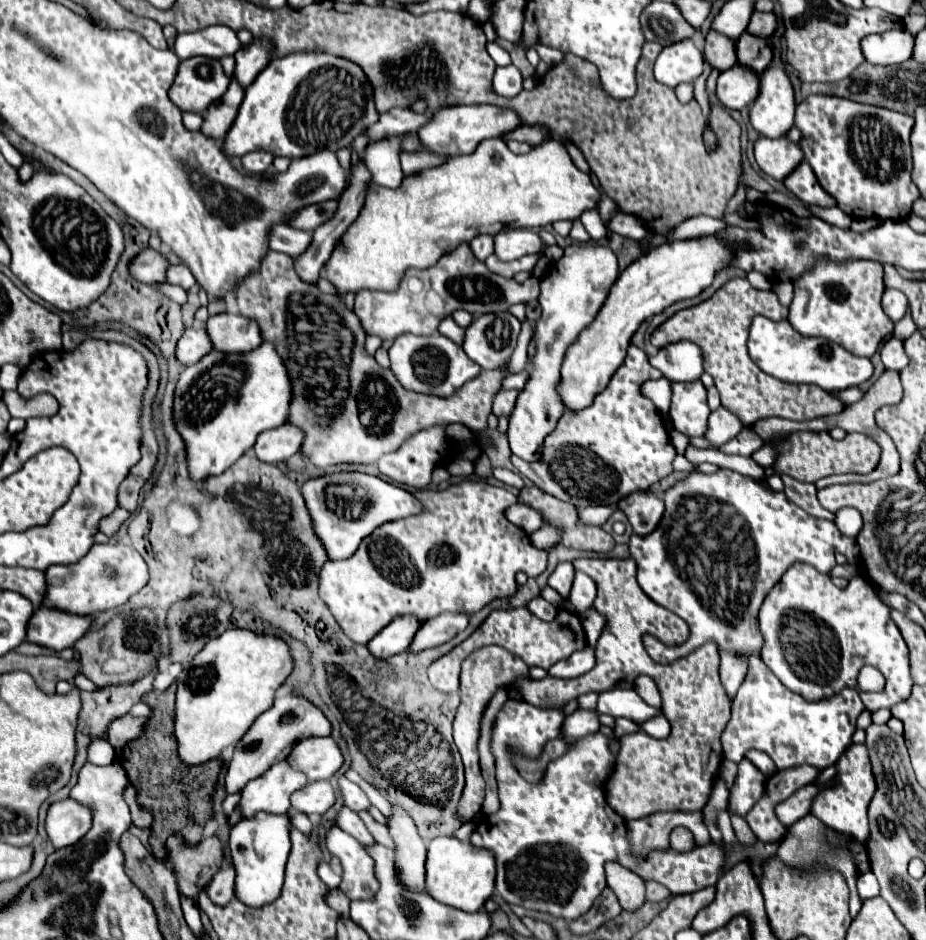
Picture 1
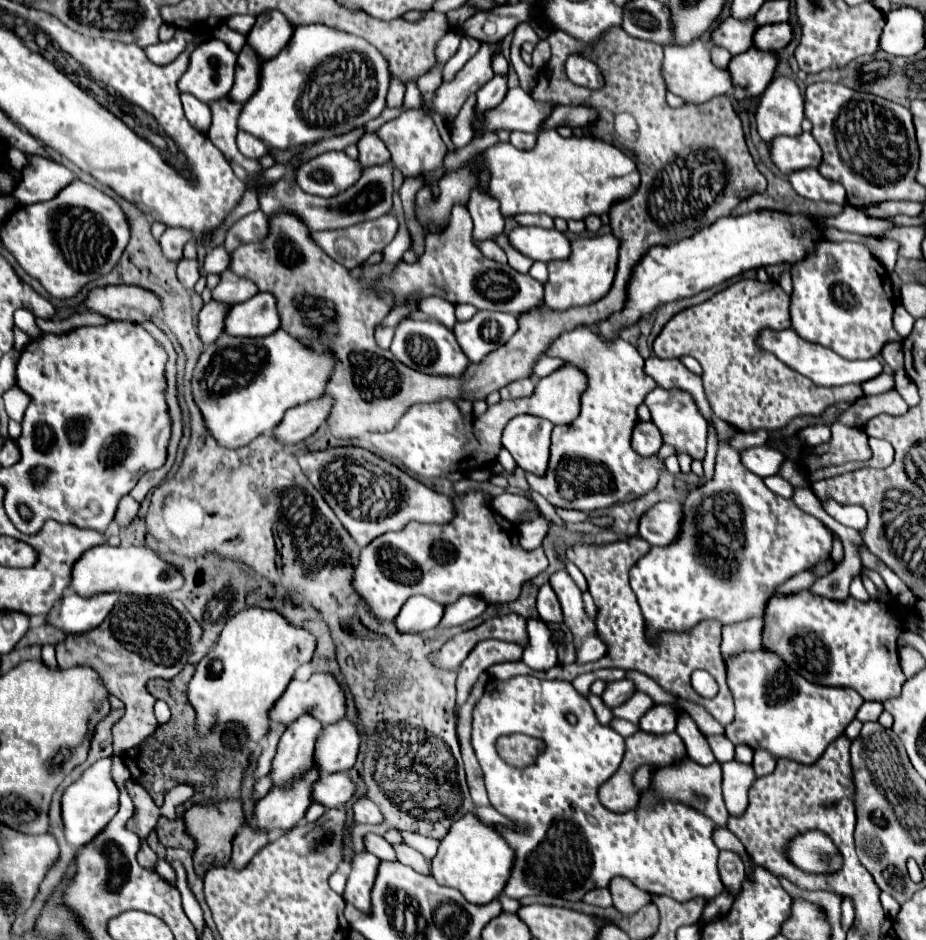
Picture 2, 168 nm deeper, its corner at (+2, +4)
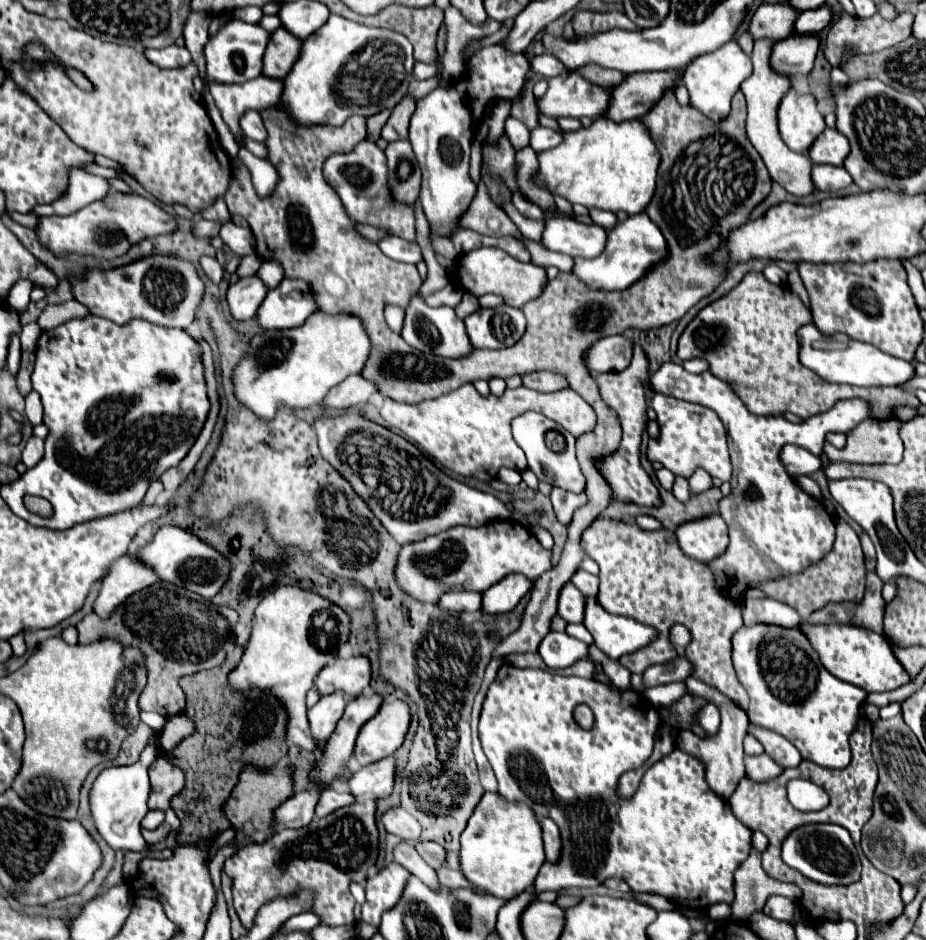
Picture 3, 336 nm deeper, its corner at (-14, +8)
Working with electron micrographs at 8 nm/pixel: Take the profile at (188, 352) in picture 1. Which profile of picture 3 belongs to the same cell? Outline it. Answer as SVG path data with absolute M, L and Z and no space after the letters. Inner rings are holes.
M254 274L248 278L240 278L236 284L228 288L228 306L236 320L252 320L256 316L258 306L266 298L266 284Z

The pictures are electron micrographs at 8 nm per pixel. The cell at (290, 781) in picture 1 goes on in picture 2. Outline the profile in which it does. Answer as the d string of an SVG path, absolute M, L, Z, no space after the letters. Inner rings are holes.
M300 716L300 720L292 722L276 748L276 756L272 760L272 786L288 786L306 772L306 768L314 764L314 742L320 734L322 724L312 716Z

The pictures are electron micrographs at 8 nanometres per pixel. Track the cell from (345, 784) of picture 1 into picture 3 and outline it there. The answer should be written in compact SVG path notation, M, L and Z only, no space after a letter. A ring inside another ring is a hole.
M390 808L382 818L386 830L402 840L418 840L420 838L420 824L418 820L408 814L404 808Z

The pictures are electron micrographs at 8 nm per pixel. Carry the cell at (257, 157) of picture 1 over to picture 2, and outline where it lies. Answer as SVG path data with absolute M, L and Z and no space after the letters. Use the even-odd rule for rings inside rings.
M238 132L238 148L244 156L252 160L260 160L264 154L268 154L268 146L262 140L256 140L254 136L248 136L246 132Z

